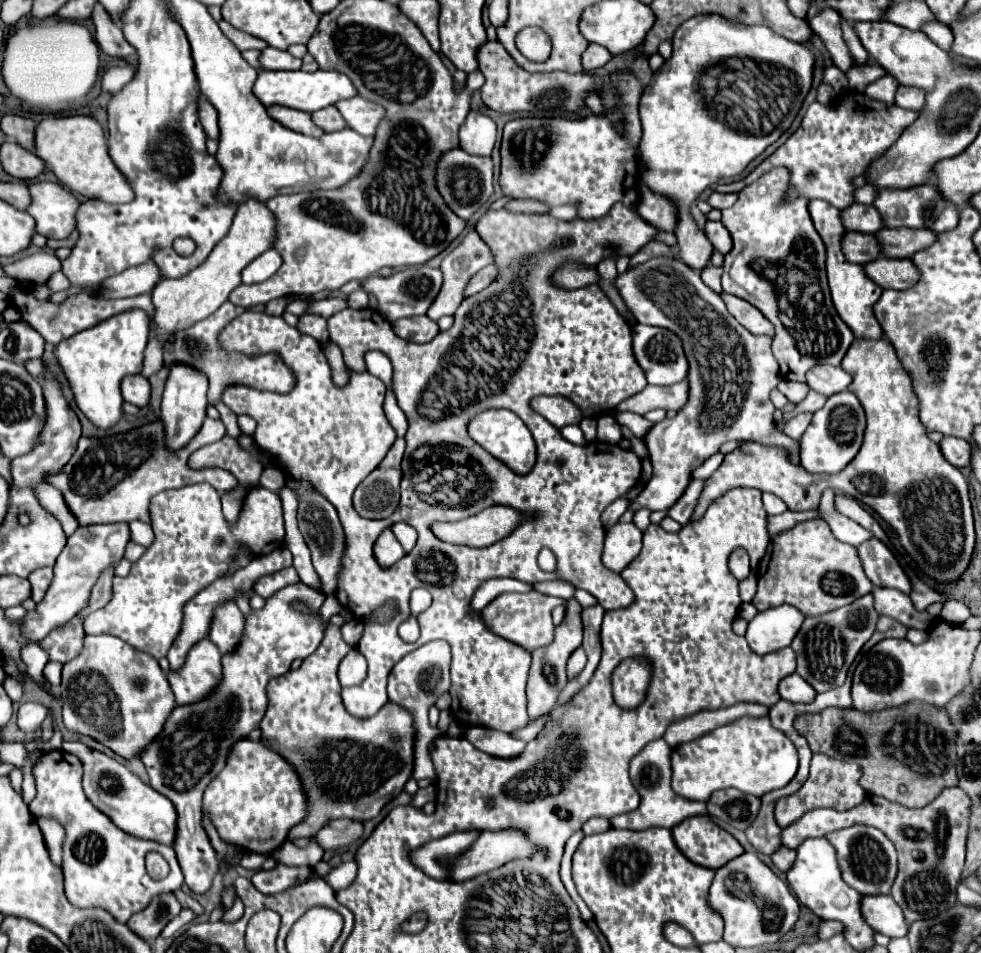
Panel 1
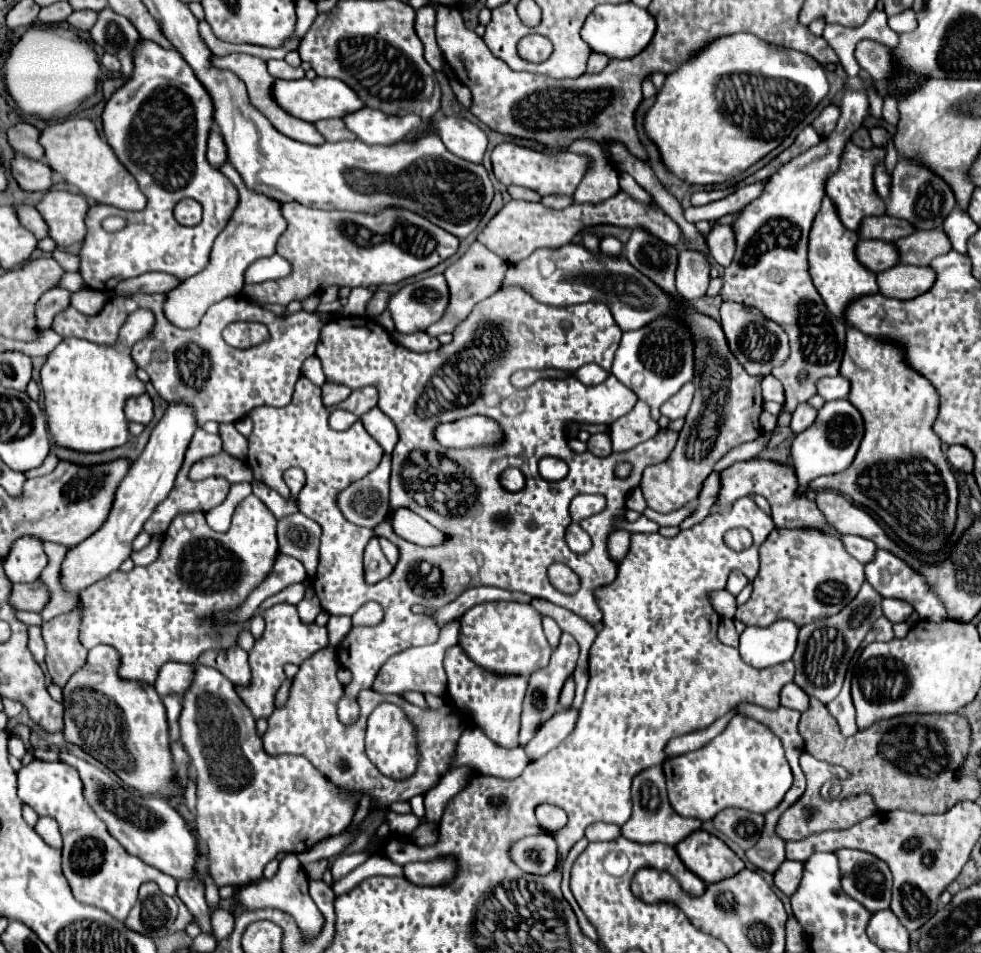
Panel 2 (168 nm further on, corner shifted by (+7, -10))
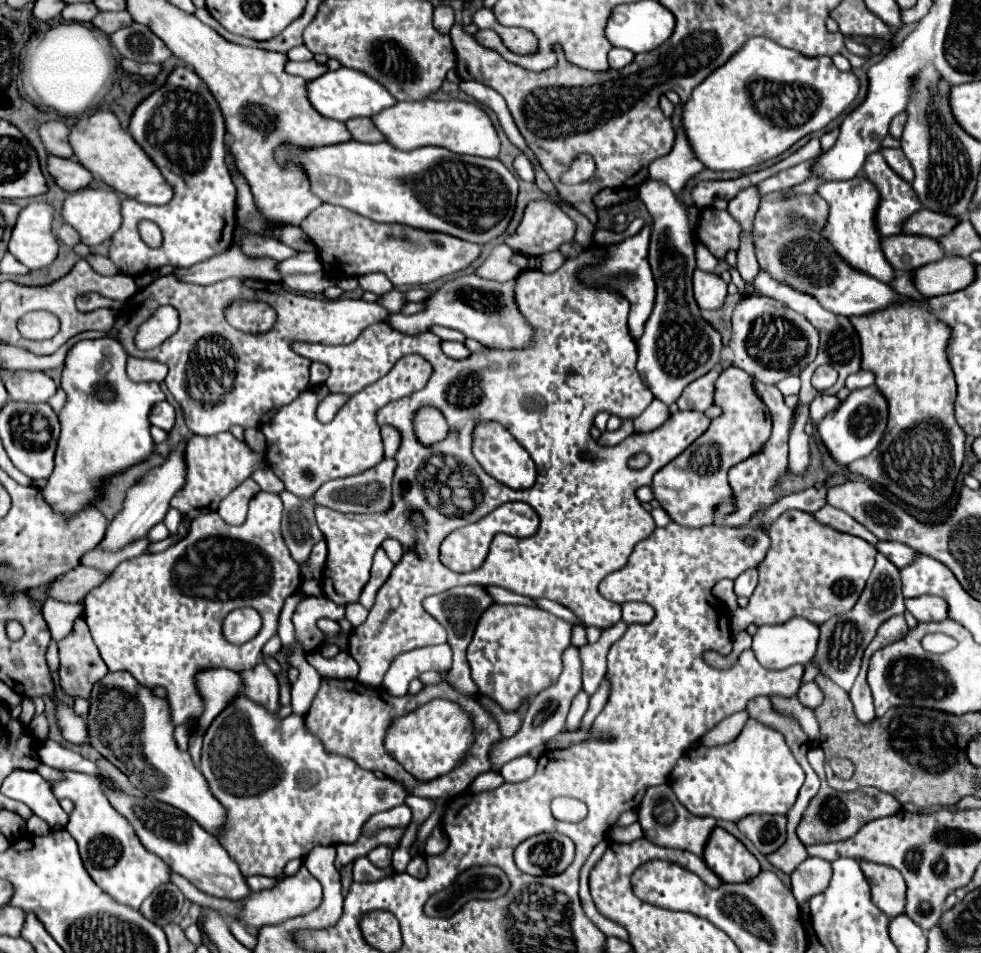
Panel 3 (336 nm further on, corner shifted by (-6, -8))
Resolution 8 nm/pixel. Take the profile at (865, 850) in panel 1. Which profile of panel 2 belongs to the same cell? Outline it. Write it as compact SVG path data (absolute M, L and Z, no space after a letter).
M837 850L843 890L869 912L889 908L893 878L883 860L861 850Z

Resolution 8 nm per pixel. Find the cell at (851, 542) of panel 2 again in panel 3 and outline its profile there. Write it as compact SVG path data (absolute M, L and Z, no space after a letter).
M878 542L876 550L880 554L884 554L898 568L904 568L916 556L916 552L912 548L908 548L906 544L900 544L900 542Z

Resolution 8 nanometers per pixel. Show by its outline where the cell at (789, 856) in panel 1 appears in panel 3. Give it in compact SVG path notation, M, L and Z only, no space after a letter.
M806 858L792 872L792 892L802 906L812 896L822 892L830 882L830 862L822 858Z

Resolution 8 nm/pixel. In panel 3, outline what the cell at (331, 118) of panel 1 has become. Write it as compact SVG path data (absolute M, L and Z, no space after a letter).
M352 118L346 122L346 128L350 130L352 138L358 142L382 142L384 136L378 132L378 128L372 124L370 118Z

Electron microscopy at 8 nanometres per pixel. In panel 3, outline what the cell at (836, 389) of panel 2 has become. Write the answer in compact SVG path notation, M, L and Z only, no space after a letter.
M860 370L856 374L850 374L846 378L846 388L848 390L858 390L858 388L866 388L866 386L872 386L874 384L874 374L872 372L866 372L866 370Z

